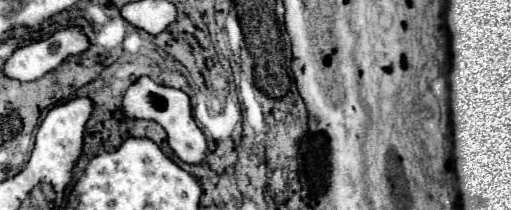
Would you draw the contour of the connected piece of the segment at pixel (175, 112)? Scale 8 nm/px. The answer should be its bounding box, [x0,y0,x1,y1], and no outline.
[158,87,208,165]

